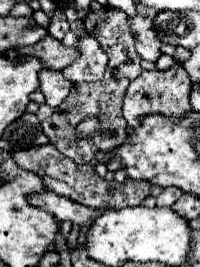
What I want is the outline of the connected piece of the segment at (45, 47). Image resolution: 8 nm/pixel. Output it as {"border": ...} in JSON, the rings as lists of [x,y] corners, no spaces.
{"border":[[[47,35],[45,39],[41,39],[35,45],[23,47],[17,51],[19,57],[37,57],[43,59],[43,65],[47,69],[55,69],[55,71],[63,71],[65,67],[69,67],[75,59],[79,59],[79,49],[77,47],[67,47],[61,41],[53,39],[51,35]]]}

